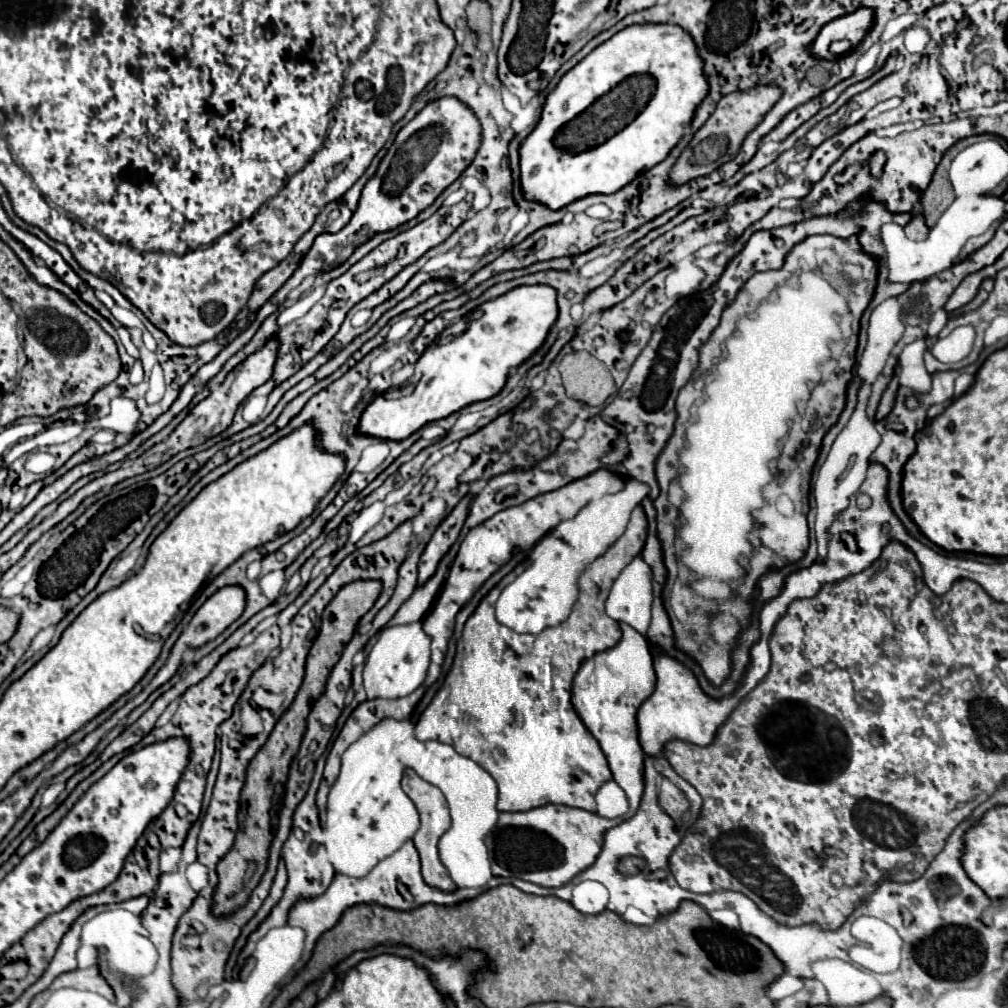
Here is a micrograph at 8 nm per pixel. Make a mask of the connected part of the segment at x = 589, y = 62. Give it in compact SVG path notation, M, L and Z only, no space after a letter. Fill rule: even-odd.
M631 25L619 31L561 77L545 99L537 127L519 145L519 177L525 199L557 211L587 195L617 193L639 173L649 171L669 155L683 137L683 125L691 123L693 111L707 95L707 89L697 47L679 25ZM631 75L649 75L655 81L655 89L645 91L641 97L631 95L631 109L625 109L625 105L617 111L615 107L591 109L599 97ZM657 97L661 105L653 105L651 115L649 105ZM669 103L675 103L677 117L683 115L683 125L663 121L663 117L671 117L673 107Z

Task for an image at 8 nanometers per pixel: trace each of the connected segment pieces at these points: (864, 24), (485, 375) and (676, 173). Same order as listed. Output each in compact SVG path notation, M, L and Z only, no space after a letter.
M865 7L857 9L855 13L849 13L849 15L829 21L825 27L821 27L819 35L809 45L809 53L815 59L835 59L829 53L829 45L833 41L847 39L847 41L851 41L853 47L857 47L861 43L861 39L865 37L865 33L869 31L871 21L873 21L873 13L871 13L871 9L865 9Z
M531 285L531 287L515 287L509 293L487 301L479 305L473 313L465 315L463 319L449 325L421 355L421 359L415 365L415 375L403 385L403 387L391 387L387 393L377 395L367 409L363 411L357 433L369 435L377 439L387 441L401 441L419 431L425 423L449 417L451 413L477 403L495 397L509 375L511 367L519 367L525 359L529 359L545 341L551 325L557 319L557 301L555 301L555 289L547 285Z
M759 85L759 87L753 87L749 91L737 91L737 93L725 95L717 103L715 113L693 135L691 143L687 145L687 149L679 155L679 159L671 167L667 185L669 187L679 187L681 183L689 183L691 179L709 175L715 169L719 169L723 163L731 161L737 155L745 135L763 119L763 115L777 103L779 97L781 97L781 89L771 87L771 85Z

